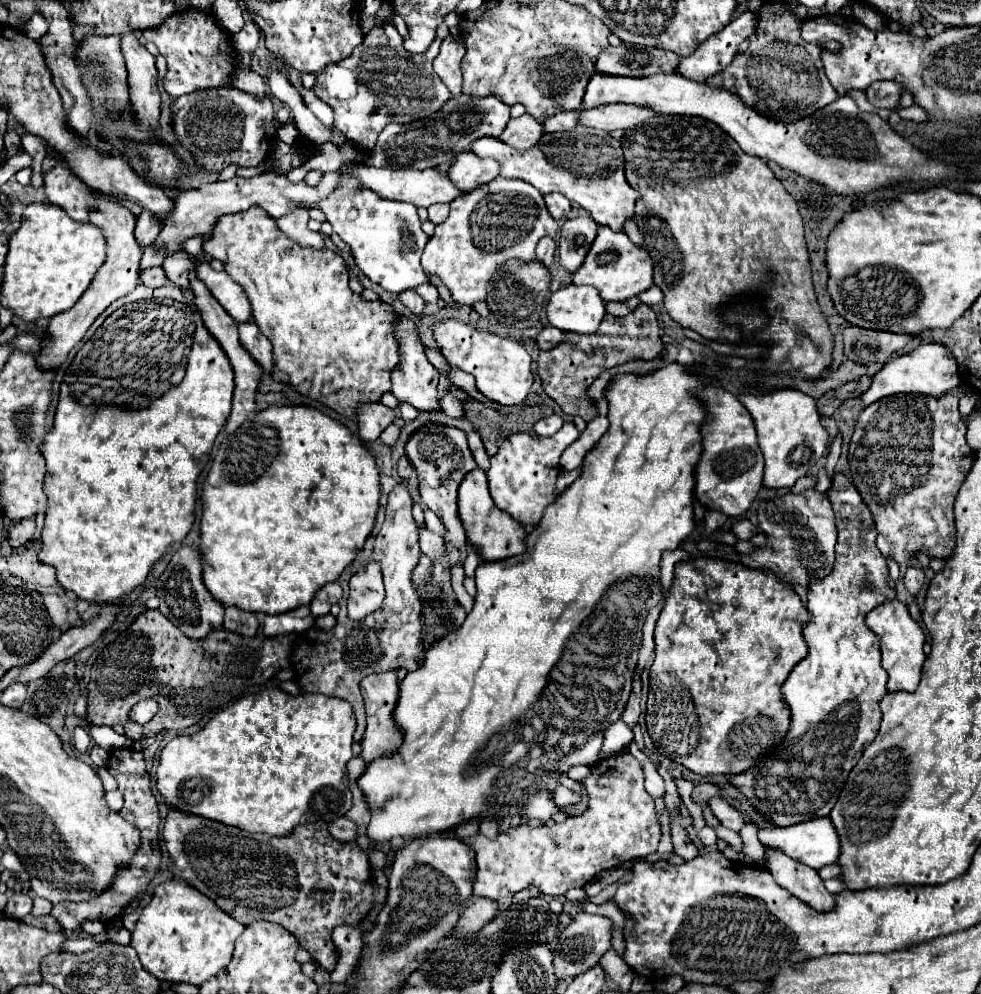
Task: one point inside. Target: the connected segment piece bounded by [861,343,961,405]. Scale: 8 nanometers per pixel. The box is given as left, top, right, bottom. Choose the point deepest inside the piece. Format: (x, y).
(929, 369)

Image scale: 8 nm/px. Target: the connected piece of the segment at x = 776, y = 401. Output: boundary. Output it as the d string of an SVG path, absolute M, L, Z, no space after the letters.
M779 389L775 393L769 393L765 397L753 397L753 395L741 395L739 401L749 409L755 427L757 427L757 437L759 445L765 457L765 485L767 487L791 487L795 485L797 479L809 475L809 471L817 465L819 459L825 457L829 449L829 433L821 425L821 415L817 409L817 403L813 397L809 397L803 391L797 389Z

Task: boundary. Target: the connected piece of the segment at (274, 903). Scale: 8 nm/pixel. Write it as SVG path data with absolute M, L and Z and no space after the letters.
M171 807L165 819L163 839L173 859L171 871L175 877L185 879L243 925L253 921L271 921L283 925L299 939L299 945L313 955L313 961L329 972L337 964L335 945L331 941L333 929L341 923L357 925L373 905L373 885L367 855L357 847L355 841L343 843L333 839L327 831L327 823L297 825L295 831L285 837L271 837L263 833L249 833L219 821L209 821L205 817Z

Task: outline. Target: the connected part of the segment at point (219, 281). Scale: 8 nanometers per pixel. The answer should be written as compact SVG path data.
M206 259L200 261L197 267L197 277L207 285L211 295L223 305L223 309L235 319L235 321L249 321L251 317L251 305L245 297L245 291L239 283L231 279L227 273L217 273L211 269Z

